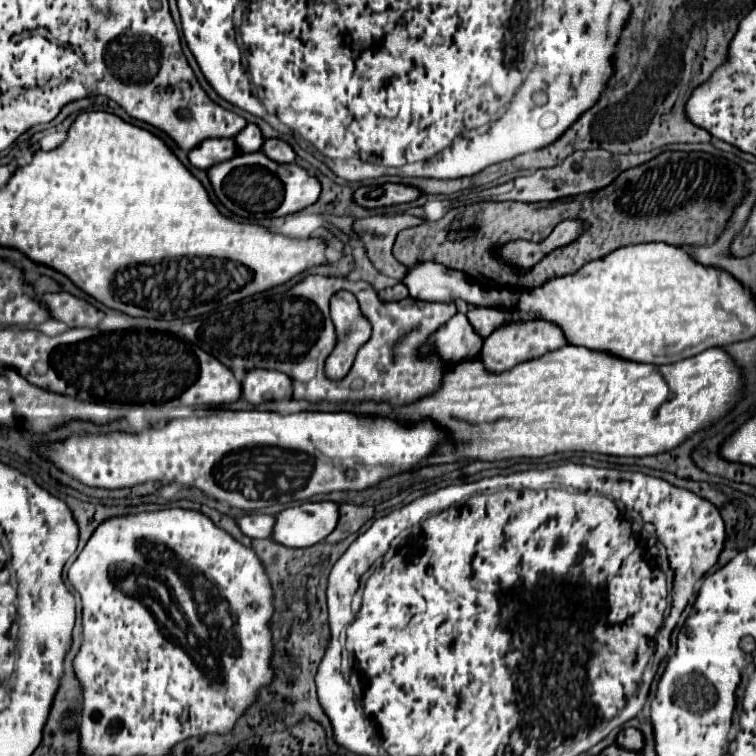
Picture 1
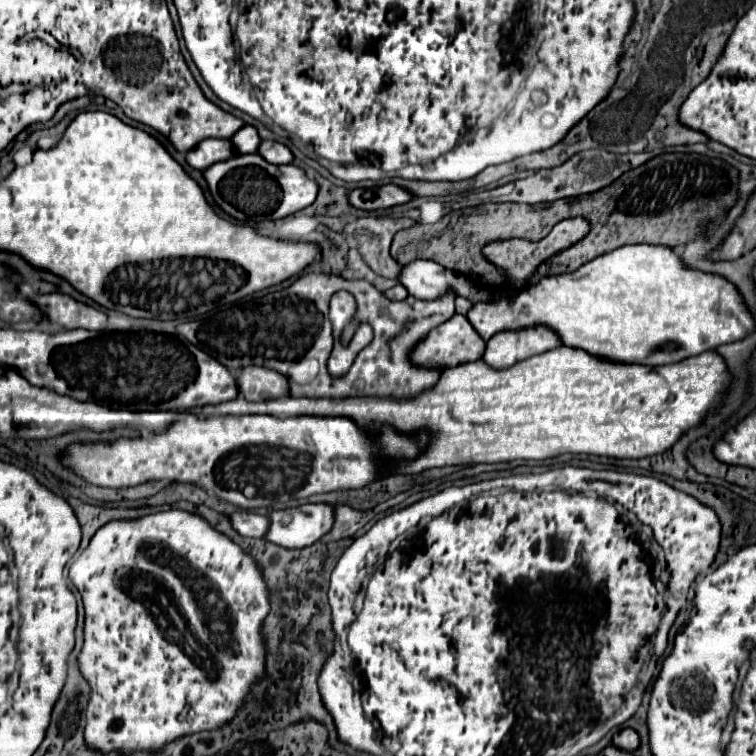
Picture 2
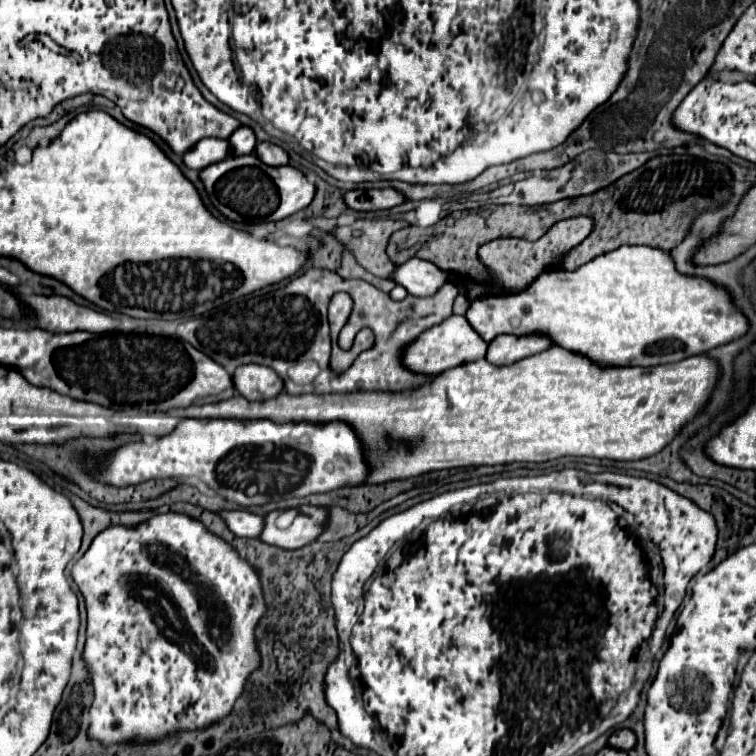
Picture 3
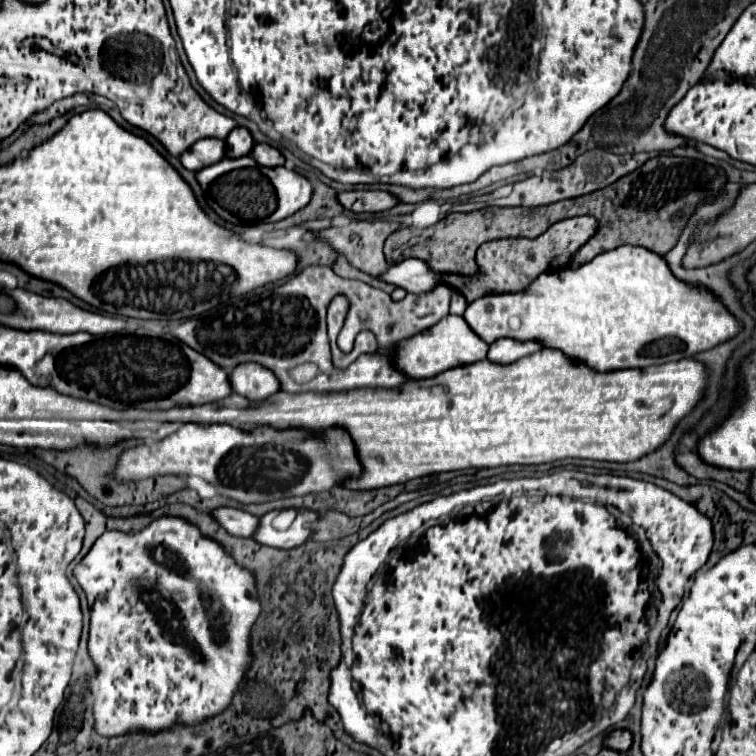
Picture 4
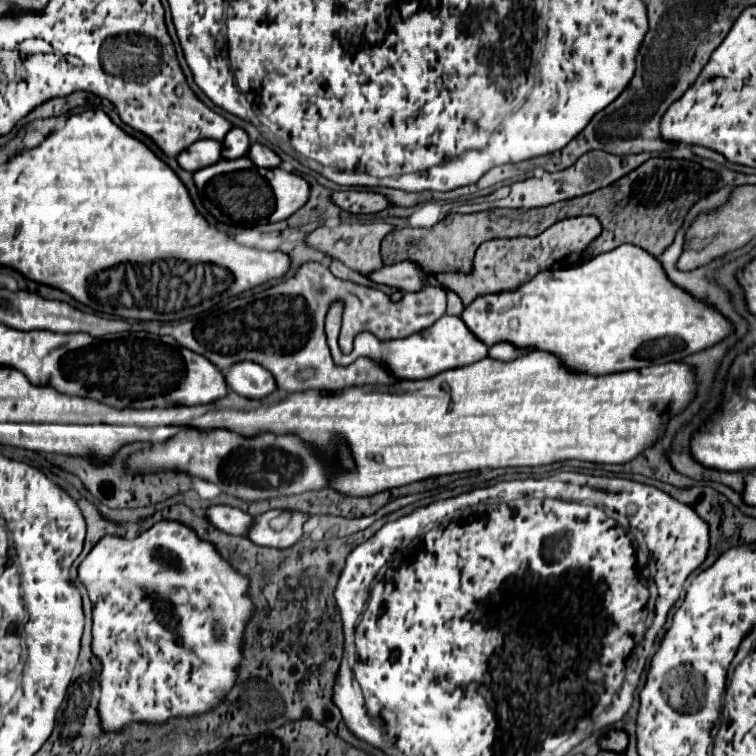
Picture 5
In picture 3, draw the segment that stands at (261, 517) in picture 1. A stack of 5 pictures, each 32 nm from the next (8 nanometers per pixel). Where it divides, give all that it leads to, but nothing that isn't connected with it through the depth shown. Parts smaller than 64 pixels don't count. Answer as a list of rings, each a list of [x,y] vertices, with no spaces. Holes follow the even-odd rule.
[[[222,510],[218,512],[228,530],[242,538],[256,538],[264,526],[264,518],[246,510]]]

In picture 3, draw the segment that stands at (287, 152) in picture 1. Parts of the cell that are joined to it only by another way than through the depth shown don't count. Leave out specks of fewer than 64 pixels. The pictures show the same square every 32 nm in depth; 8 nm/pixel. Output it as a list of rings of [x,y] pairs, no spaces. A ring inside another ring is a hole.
[[[270,142],[256,144],[254,154],[258,156],[260,162],[264,162],[268,166],[284,166],[284,164],[288,164],[288,154],[280,146],[270,144]]]

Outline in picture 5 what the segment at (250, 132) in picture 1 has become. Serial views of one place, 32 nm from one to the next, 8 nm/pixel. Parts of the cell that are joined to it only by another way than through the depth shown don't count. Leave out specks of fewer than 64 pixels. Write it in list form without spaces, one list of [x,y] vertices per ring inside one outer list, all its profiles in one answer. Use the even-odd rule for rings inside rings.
[[[232,128],[226,136],[224,136],[224,152],[222,152],[222,158],[226,160],[234,160],[234,158],[242,158],[248,148],[250,148],[250,142],[248,142],[248,136],[244,130],[240,128]]]

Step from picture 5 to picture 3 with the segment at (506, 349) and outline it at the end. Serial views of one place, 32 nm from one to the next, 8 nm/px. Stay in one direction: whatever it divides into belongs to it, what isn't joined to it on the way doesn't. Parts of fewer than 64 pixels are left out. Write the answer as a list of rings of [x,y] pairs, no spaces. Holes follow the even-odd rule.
[[[498,336],[488,346],[488,362],[492,364],[514,364],[526,356],[542,352],[550,348],[550,340],[546,336]]]

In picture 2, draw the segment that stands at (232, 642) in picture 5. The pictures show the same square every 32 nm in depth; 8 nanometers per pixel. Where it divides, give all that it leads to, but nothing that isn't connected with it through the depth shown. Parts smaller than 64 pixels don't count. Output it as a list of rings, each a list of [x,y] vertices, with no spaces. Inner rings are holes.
[[[168,510],[168,512],[144,516],[140,520],[106,524],[94,534],[88,548],[80,554],[80,558],[70,568],[70,578],[76,584],[78,592],[82,594],[84,610],[86,610],[84,648],[78,656],[78,662],[84,678],[92,688],[88,710],[86,710],[88,722],[84,730],[86,744],[92,748],[98,748],[102,752],[120,750],[124,754],[130,754],[134,750],[160,750],[164,744],[180,736],[220,728],[234,718],[234,714],[242,706],[244,696],[250,692],[250,686],[256,684],[256,678],[260,674],[264,674],[266,652],[264,652],[264,638],[260,634],[260,626],[262,620],[268,616],[270,608],[268,608],[268,590],[260,574],[260,568],[252,560],[252,556],[248,556],[238,544],[234,544],[224,534],[216,532],[204,518],[200,520],[200,516],[196,514]]]

